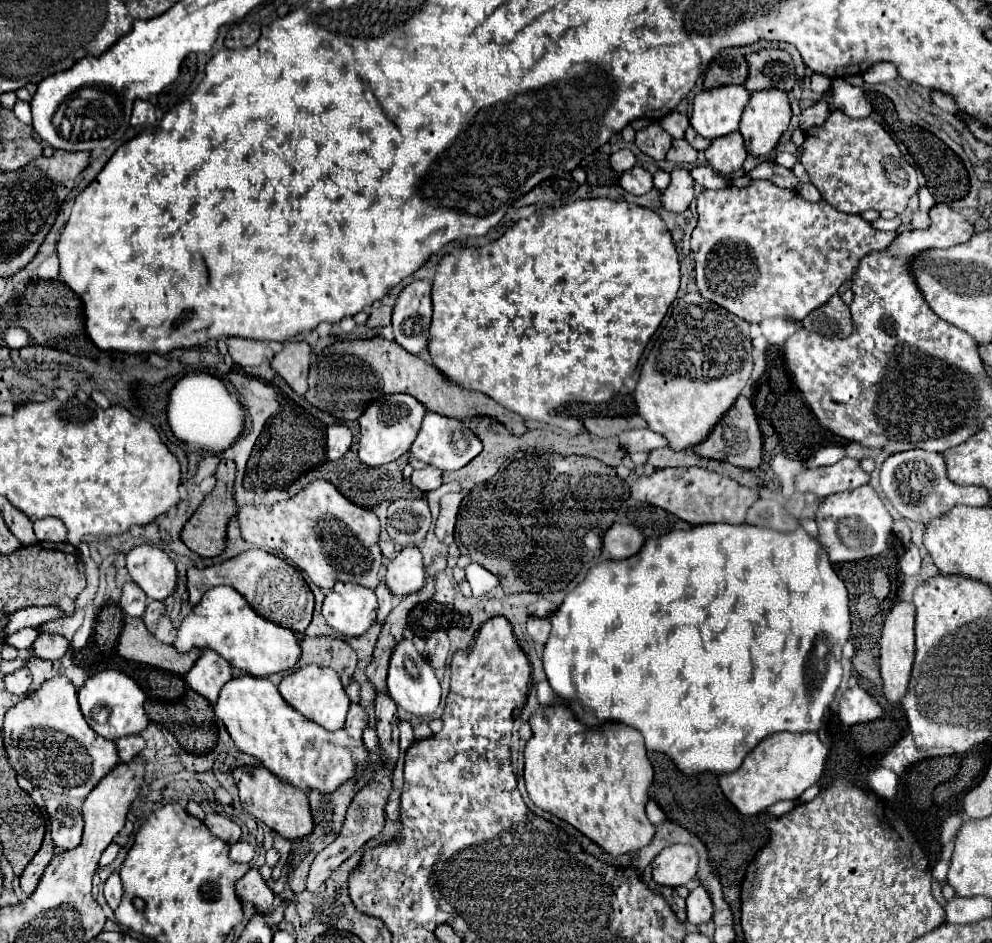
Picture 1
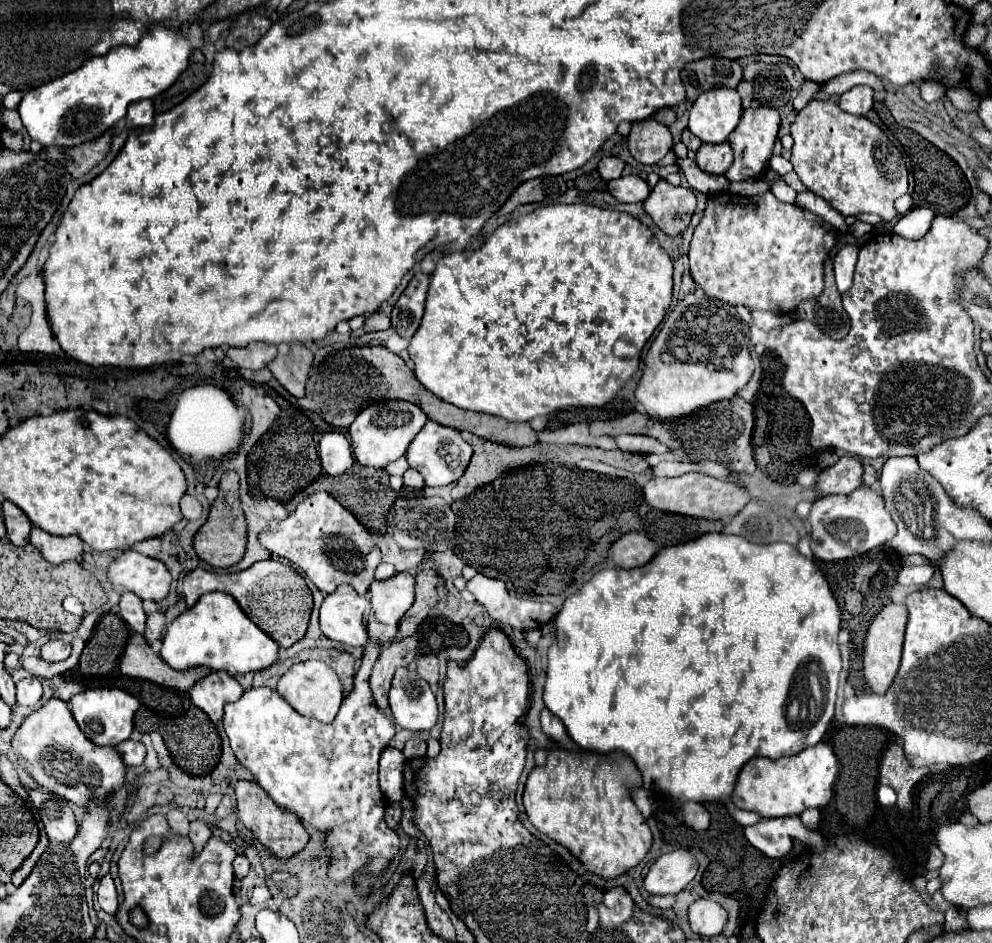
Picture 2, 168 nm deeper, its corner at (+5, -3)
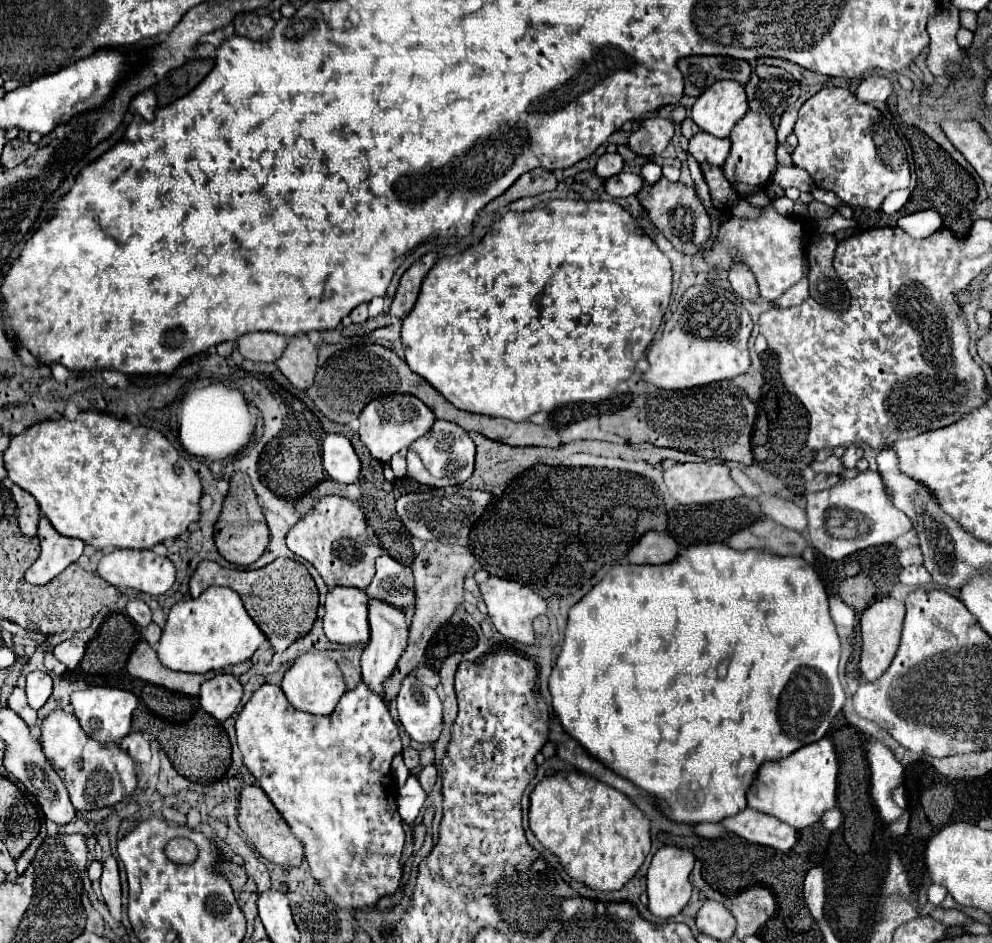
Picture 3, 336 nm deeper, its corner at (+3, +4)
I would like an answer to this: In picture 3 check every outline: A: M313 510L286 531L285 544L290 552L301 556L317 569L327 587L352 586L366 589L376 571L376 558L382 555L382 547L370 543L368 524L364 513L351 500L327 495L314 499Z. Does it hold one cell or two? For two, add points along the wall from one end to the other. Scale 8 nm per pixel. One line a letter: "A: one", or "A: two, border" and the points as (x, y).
A: one

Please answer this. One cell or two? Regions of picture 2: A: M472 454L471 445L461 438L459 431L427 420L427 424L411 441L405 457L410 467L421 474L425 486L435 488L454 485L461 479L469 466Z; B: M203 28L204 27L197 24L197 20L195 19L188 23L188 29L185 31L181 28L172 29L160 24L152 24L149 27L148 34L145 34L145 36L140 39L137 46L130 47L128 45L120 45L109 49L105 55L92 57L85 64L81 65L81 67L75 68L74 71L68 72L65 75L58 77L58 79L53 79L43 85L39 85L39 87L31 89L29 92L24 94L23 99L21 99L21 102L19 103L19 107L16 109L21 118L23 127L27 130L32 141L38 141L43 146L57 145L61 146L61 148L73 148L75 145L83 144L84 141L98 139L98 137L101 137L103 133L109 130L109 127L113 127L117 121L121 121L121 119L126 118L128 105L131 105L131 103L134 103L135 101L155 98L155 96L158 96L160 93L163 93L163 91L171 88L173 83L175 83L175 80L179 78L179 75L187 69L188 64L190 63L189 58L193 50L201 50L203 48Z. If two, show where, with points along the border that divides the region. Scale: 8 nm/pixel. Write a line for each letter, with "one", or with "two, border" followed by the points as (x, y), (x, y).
A: one
B: one

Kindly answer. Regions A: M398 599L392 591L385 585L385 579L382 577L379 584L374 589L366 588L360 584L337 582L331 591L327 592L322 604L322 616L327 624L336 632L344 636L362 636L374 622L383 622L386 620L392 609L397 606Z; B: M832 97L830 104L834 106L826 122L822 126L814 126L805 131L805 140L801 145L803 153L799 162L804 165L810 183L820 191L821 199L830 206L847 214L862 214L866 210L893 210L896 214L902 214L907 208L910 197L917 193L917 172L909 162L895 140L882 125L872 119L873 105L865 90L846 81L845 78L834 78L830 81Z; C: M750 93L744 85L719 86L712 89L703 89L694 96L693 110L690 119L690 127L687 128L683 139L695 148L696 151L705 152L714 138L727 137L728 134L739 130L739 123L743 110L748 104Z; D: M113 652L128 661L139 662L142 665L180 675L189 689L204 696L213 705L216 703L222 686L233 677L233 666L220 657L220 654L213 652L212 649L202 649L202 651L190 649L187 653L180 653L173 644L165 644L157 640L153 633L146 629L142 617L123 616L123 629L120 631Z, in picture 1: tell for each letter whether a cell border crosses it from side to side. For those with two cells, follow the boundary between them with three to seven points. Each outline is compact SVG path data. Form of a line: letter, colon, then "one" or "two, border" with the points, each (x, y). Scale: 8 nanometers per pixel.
A: two, border (374, 589), (373, 592), (378, 602), (377, 620)
B: two, border (835, 110), (838, 109), (855, 119), (870, 117)
C: two, border (691, 124), (693, 129), (710, 141)
D: two, border (199, 651), (198, 656), (183, 677)

